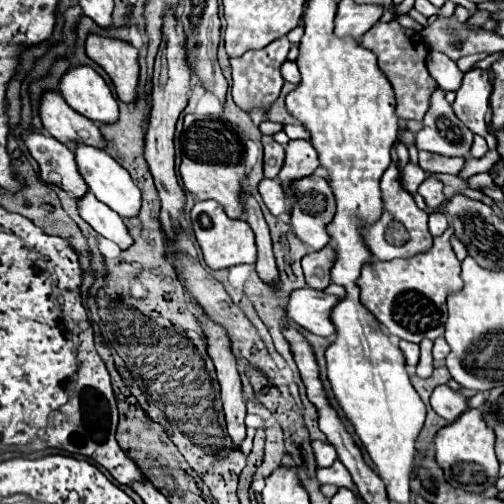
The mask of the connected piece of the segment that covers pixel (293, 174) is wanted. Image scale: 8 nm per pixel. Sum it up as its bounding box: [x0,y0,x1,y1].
[279,141,319,189]

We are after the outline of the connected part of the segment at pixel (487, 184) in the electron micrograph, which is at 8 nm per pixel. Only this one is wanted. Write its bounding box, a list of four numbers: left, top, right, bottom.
[467,172,498,189]

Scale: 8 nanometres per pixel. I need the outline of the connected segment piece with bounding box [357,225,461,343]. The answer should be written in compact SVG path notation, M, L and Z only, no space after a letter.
M449 226L441 237L433 239L433 247L411 259L375 261L363 265L357 285L361 289L361 303L375 315L375 319L389 329L391 335L421 343L423 339L437 339L443 335L447 319L447 293L461 289L461 263L451 249L450 238L454 234Z

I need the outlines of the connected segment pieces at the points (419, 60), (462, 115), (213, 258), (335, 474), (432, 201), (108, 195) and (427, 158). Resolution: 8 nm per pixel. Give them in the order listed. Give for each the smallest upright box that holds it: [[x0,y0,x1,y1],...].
[[361,19,437,121],[453,69,497,149],[191,200,257,271],[317,461,355,489],[419,177,445,209],[75,145,141,219],[419,151,465,175]]

